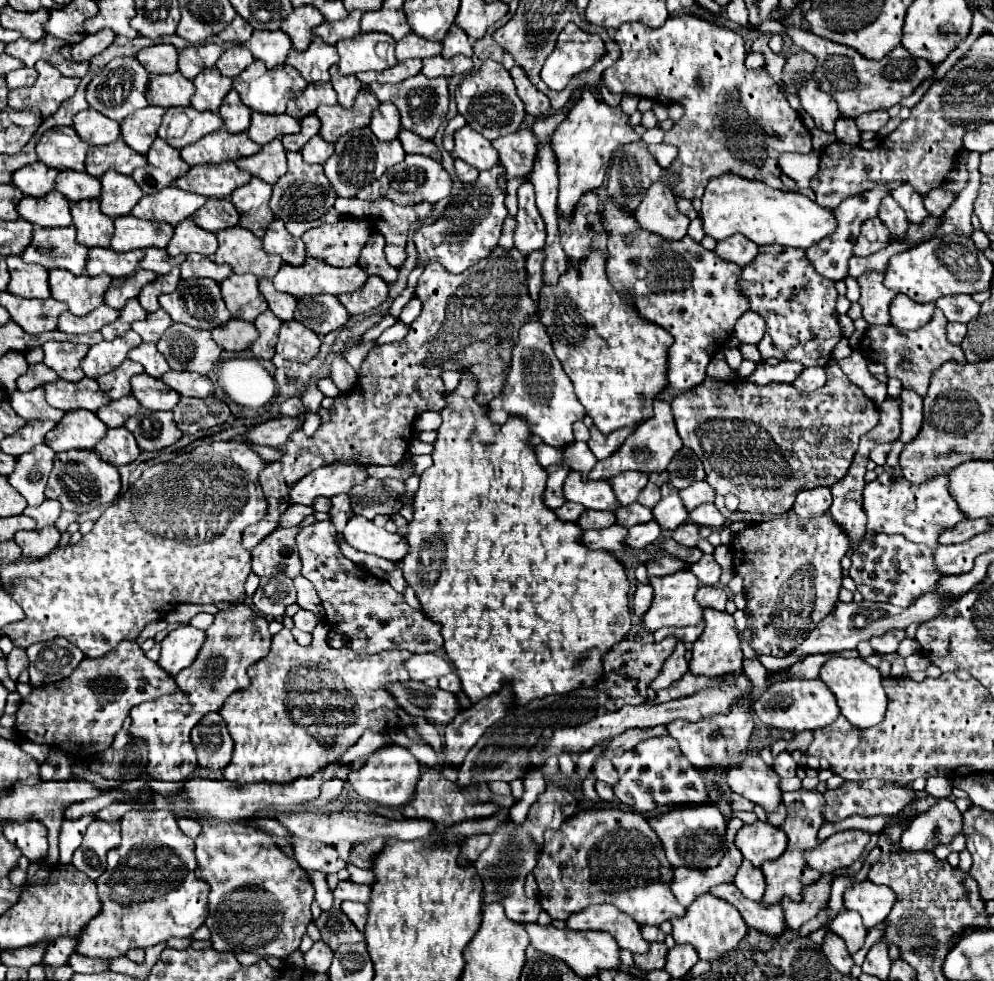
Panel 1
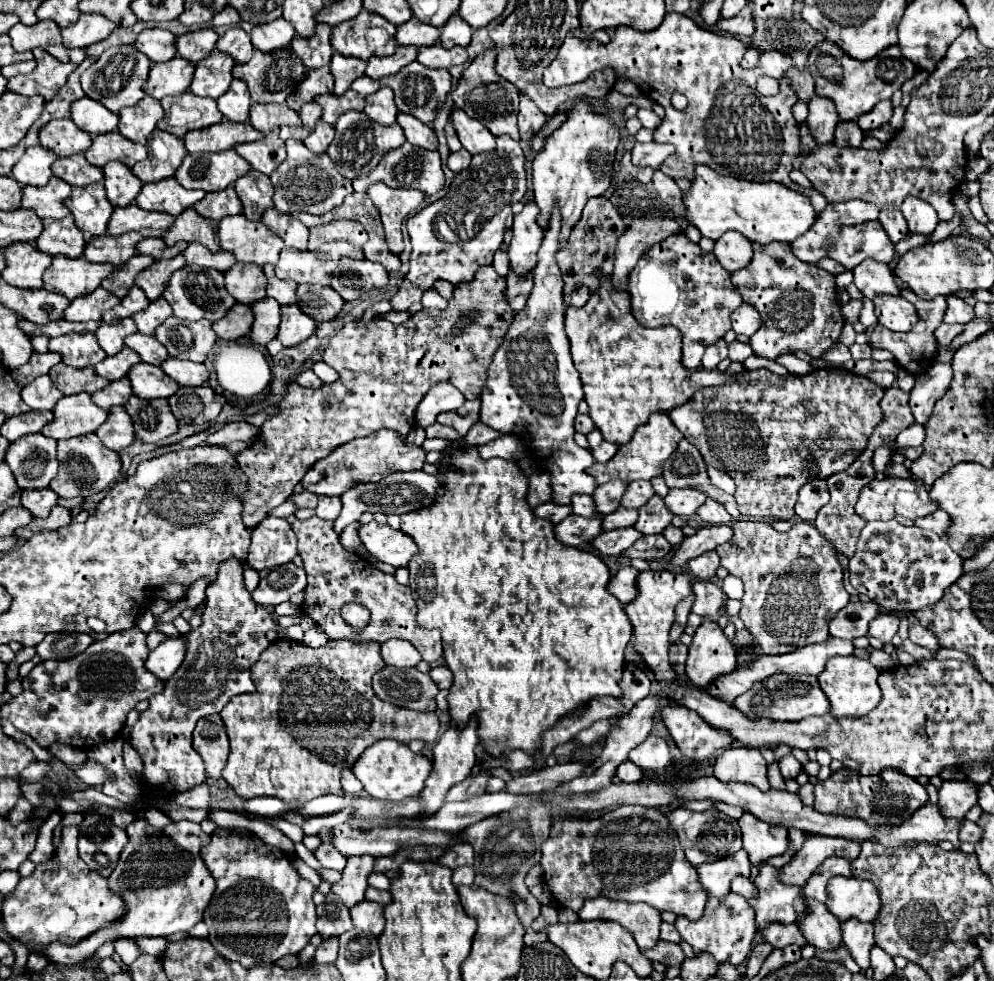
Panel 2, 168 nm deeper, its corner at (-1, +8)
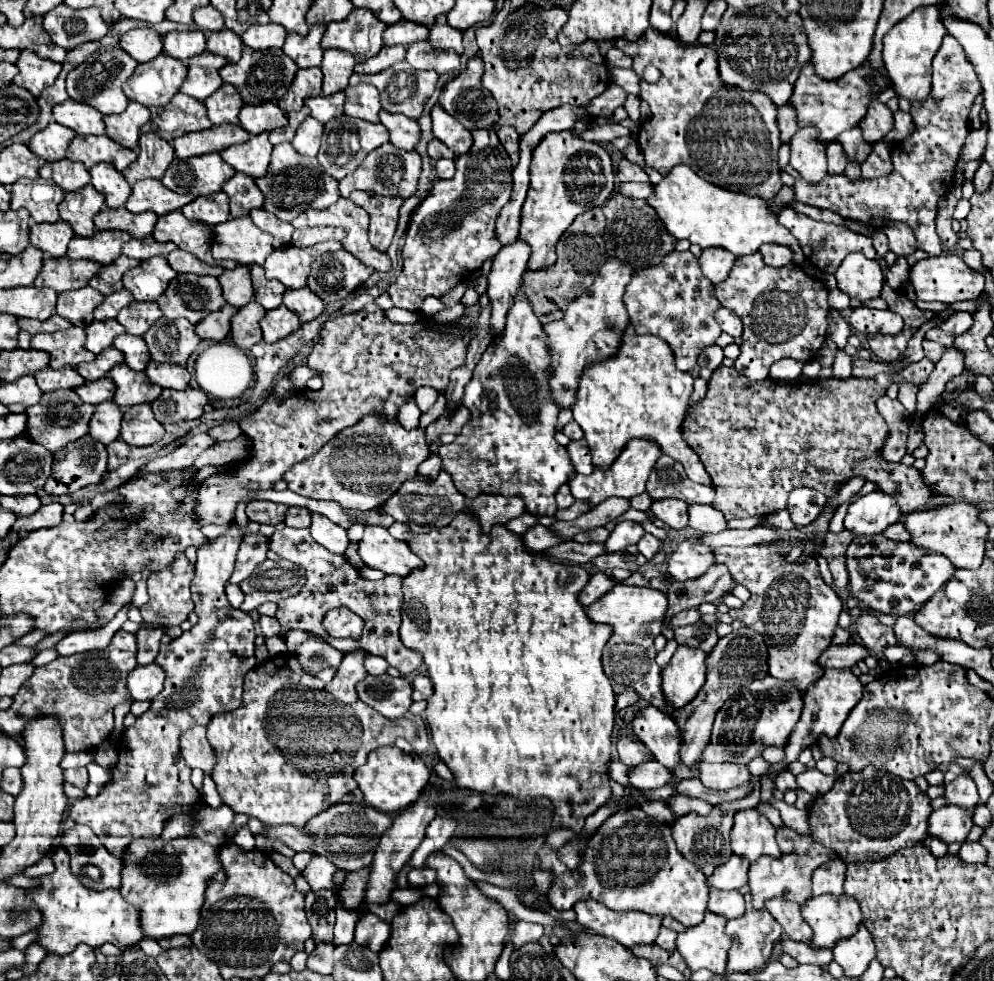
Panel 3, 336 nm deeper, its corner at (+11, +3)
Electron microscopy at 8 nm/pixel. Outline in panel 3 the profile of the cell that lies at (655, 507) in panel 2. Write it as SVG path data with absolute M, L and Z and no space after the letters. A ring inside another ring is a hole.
M619 522L605 542L605 552L613 554L613 552L623 550L625 546L637 544L639 538L643 536L643 532L645 530L637 522Z

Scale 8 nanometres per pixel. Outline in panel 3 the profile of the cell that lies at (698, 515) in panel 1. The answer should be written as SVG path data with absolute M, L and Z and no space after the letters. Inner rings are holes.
M689 506L689 526L699 534L717 534L727 530L725 516L711 506Z

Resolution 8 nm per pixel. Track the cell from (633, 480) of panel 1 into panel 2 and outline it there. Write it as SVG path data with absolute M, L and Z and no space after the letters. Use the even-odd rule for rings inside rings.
M609 481L609 483L603 483L595 489L595 505L599 509L599 513L607 515L611 511L615 511L621 503L621 497L623 497L623 491L627 489L627 481Z

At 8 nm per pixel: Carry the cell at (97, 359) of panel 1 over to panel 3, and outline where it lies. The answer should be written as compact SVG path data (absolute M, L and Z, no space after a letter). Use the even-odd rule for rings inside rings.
M109 318L109 320L103 320L103 322L95 320L85 330L87 330L87 342L85 342L85 346L93 354L99 354L103 348L111 346L115 336L125 332L123 326L115 318Z

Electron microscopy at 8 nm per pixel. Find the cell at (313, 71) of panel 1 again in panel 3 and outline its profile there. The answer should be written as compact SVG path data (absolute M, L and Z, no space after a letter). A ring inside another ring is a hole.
M315 24L315 26L311 26L307 36L287 34L287 40L283 44L283 52L289 58L293 58L293 62L299 68L319 66L321 58L323 58L323 48L321 48L323 32L325 32L325 26L323 24Z

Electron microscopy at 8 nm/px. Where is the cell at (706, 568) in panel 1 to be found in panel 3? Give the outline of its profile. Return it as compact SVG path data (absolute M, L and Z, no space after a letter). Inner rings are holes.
M683 540L667 562L671 578L685 582L703 576L713 564L713 550L703 546L699 540Z

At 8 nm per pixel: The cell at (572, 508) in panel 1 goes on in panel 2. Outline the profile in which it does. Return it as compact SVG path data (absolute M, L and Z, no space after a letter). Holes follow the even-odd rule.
M543 503L539 507L535 507L535 515L549 519L553 523L561 523L565 517L571 515L571 505L559 505L559 503Z

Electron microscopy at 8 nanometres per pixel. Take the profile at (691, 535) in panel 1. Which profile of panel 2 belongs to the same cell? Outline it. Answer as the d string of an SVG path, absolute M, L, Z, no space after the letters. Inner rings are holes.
M669 525L665 531L663 531L663 535L665 535L665 539L673 545L673 547L677 547L683 539L685 539L685 535L683 535L683 531L679 529L679 527L675 527L675 525Z

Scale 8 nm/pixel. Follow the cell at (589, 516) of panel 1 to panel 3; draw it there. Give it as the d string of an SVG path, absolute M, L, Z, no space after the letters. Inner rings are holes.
M565 482L561 488L559 488L559 492L557 492L557 506L559 508L569 508L571 504L573 504L573 496L571 496L571 490L569 490L569 484Z

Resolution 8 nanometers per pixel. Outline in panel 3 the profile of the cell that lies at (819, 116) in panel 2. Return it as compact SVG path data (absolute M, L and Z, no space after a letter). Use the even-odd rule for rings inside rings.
M799 128L791 140L791 166L801 174L805 182L821 182L827 176L825 146L815 140L817 130Z

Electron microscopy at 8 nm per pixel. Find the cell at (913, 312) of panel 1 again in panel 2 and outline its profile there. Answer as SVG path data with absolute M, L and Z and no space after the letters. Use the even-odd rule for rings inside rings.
M879 295L873 299L879 323L891 331L911 331L919 321L915 305L901 295Z

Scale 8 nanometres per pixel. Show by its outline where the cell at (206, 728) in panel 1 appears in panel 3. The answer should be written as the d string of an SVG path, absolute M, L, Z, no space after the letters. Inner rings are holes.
M193 726L181 736L181 754L189 768L201 768L207 776L215 766L215 754L205 736L205 726Z

